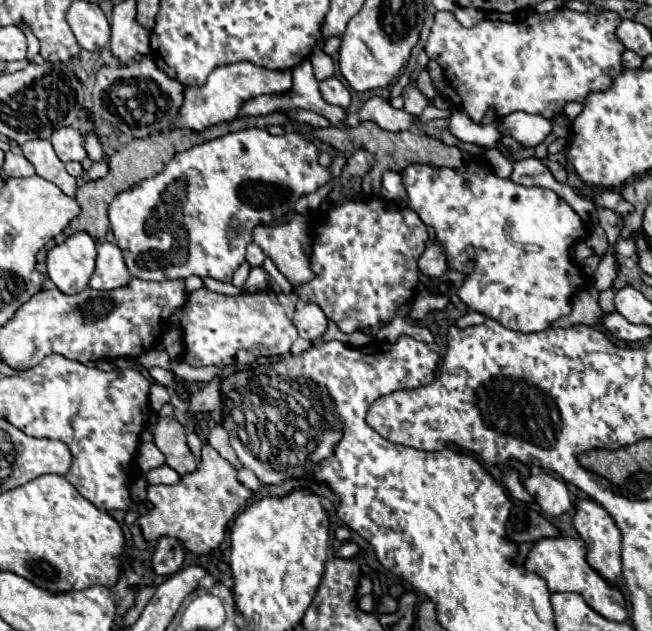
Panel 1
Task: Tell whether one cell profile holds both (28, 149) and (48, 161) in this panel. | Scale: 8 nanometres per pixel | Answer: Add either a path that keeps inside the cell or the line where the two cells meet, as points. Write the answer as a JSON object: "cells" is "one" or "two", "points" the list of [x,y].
{"cells":"one","points":[[47,149]]}

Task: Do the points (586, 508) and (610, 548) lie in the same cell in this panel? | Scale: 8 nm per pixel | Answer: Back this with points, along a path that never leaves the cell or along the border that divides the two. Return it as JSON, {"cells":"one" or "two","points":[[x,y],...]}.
{"cells":"one","points":[[594,512],[593,527]]}

